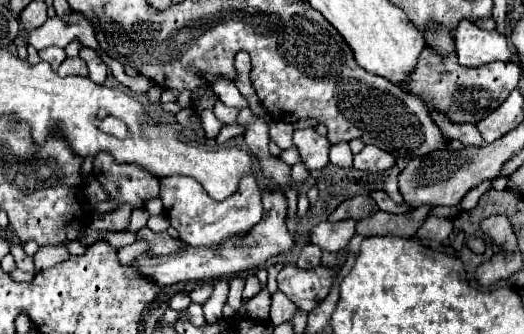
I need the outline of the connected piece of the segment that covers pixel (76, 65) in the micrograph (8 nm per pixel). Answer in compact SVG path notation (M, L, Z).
M67 57L61 63L57 73L61 77L67 77L67 75L83 75L83 77L87 77L87 65L85 65L85 61L81 57Z

